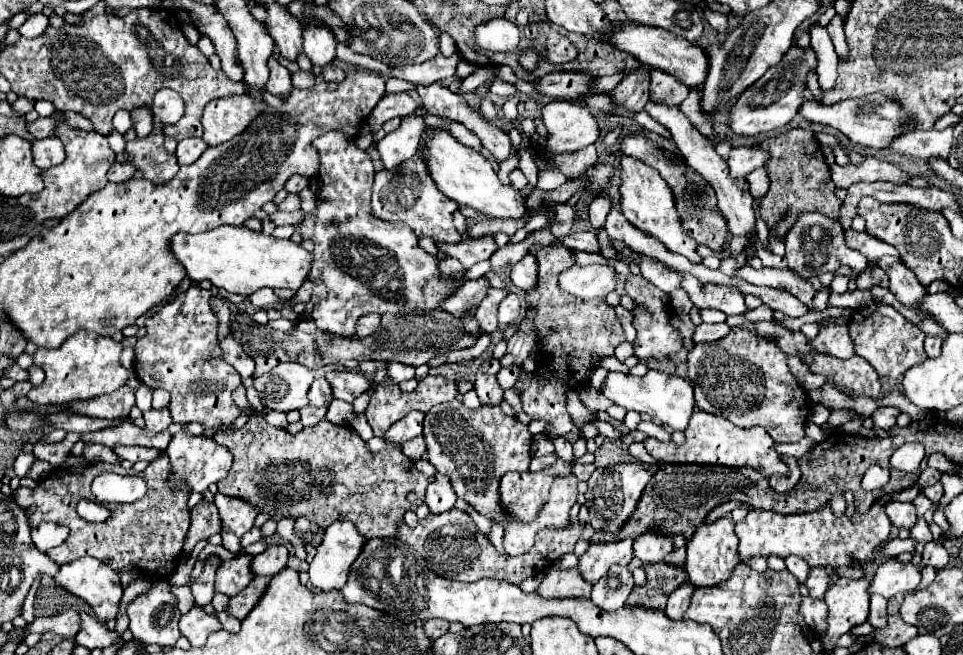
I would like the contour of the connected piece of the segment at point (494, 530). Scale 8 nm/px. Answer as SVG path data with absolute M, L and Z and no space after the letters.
M492 523L489 533L489 540L500 554L507 555L503 547L503 536L503 527L497 523Z

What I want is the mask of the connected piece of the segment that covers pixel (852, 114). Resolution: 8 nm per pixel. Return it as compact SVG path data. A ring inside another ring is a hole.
M870 94L864 98L850 98L844 102L836 102L832 106L824 106L816 100L806 100L800 106L800 114L810 122L840 130L844 136L848 136L852 142L860 146L870 146L876 150L886 148L886 140L890 140L890 136L902 134L900 126L902 120L906 118L906 114L898 108L898 104L894 104L894 100L886 100L886 96L878 96L878 94Z

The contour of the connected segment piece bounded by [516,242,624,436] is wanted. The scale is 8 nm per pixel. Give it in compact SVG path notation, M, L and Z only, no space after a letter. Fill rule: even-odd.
M554 242L548 246L532 246L528 250L530 254L544 252L544 258L538 260L538 288L526 292L526 306L536 308L534 324L538 328L538 344L544 352L552 354L552 360L546 368L546 380L544 386L536 386L534 382L538 376L524 376L520 374L520 396L524 412L530 418L544 420L548 424L546 434L548 436L564 436L572 430L572 418L566 412L566 388L578 388L588 382L590 372L594 364L590 362L590 356L612 356L614 348L624 342L624 332L618 324L616 312L612 306L608 306L605 298L600 300L581 300L574 298L558 288L558 274L570 266L574 266L570 250L562 242ZM524 382L524 384L522 384Z

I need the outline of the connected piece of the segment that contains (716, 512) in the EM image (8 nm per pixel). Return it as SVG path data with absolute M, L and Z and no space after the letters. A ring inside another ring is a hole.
M724 502L724 504L716 506L716 508L706 516L706 520L718 520L718 518L724 518L724 516L728 516L734 508L740 508L740 506L750 508L748 504L742 504L742 502Z

